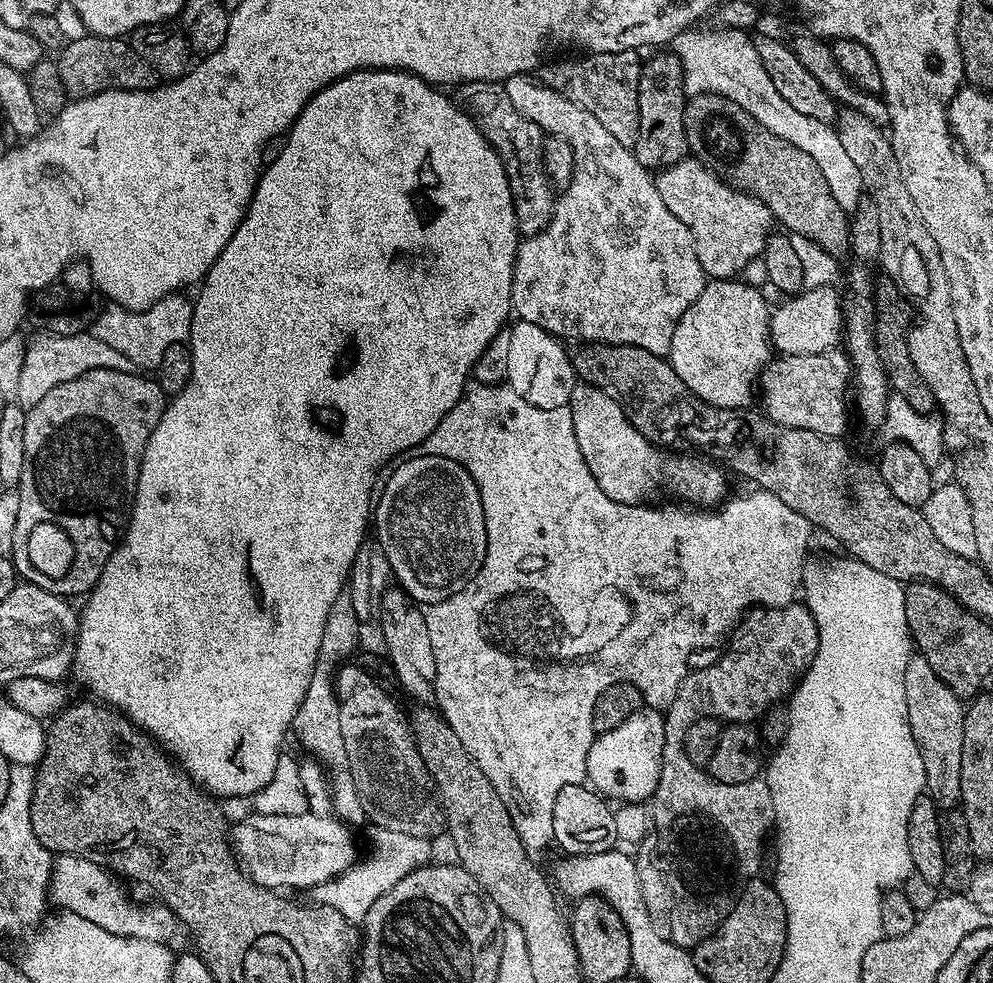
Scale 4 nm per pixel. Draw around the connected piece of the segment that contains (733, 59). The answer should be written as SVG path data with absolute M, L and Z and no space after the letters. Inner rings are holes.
M717 27L718 30L691 28L678 33L670 42L671 51L683 68L687 95L717 95L733 101L754 119L772 112L772 104L781 95L774 90L770 76L762 66L755 41L743 29Z

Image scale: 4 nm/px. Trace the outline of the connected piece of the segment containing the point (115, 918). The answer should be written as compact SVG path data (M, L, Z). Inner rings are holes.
M57 855L49 873L48 896L57 909L78 914L112 935L161 943L172 941L178 921L168 906L160 902L156 903L158 906L150 904L140 910L139 904L126 894L119 882L122 883L109 869L88 859Z

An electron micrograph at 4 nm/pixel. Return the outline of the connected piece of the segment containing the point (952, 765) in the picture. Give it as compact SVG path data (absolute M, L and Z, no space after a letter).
M919 654L909 659L903 676L903 690L906 693L907 722L923 764L925 789L939 807L953 807L960 799L965 705Z

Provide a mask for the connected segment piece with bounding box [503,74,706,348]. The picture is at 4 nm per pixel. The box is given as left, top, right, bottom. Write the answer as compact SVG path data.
M524 74L512 76L503 81L503 86L510 102L520 111L521 117L529 125L536 124L532 126L549 137L561 136L568 143L569 150L572 151L572 177L569 178L564 193L561 196L559 193L558 199L555 201L550 222L542 231L531 233L527 238L524 238L528 240L521 239L519 241L512 271L512 312L521 320L542 326L557 338L569 336L570 339L576 340L575 342L595 342L598 344L628 344L628 338L634 338L634 342L644 340L644 342L658 342L656 344L658 348L664 346L664 340L674 338L674 330L678 326L682 314L686 314L686 310L690 310L690 306L696 301L698 294L702 294L706 283L706 277L698 262L698 254L690 230L685 224L678 222L678 218L674 218L674 214L670 214L670 210L666 210L666 202L662 202L662 194L658 194L653 173L640 165L635 151L629 145L618 142L618 138L614 138L614 134L610 134L610 130L606 130L606 126L602 126L602 122L598 122L598 118L594 118L594 114L590 114L582 106L570 102L564 97L563 91L546 88L543 84Z

